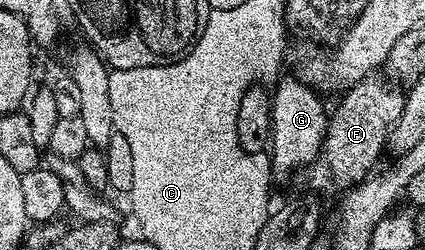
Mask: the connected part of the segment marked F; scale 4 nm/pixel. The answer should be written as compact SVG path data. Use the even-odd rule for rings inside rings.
M367 77L354 84L341 96L326 125L326 136L318 156L308 164L304 174L310 178L311 192L319 196L341 196L361 183L379 166L378 158L387 148L390 129L400 113L404 113L406 96L385 78ZM386 82L386 83L385 83ZM398 91L399 92L398 92ZM319 191L319 192L318 192Z

